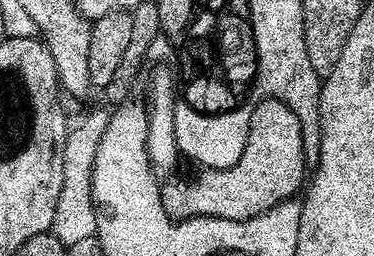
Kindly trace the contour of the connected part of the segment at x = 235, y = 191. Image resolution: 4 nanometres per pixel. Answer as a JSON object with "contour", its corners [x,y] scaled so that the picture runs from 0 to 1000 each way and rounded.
{"contour":[[[706,383],[679,422],[655,590],[623,652],[610,664],[548,660],[524,727],[430,723],[428,762],[449,848],[463,859],[602,852],[655,867],[733,813],[749,789],[789,777],[818,711],[813,660],[818,637],[807,484],[797,484],[797,453],[786,453],[786,438],[775,438],[775,422],[754,391]]]}

